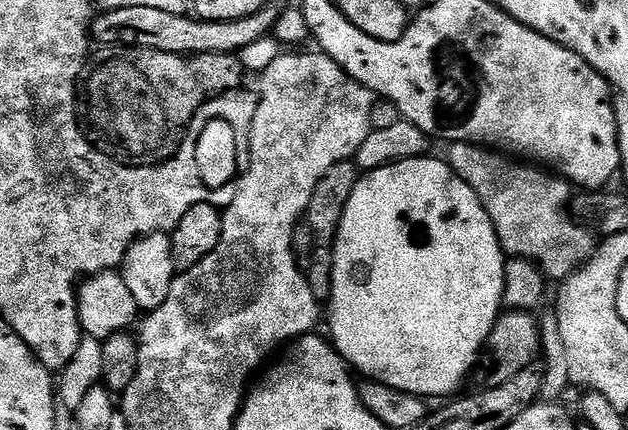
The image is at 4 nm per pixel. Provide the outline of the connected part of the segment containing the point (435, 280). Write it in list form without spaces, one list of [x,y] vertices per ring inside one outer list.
[[[431,158],[406,159],[400,163],[391,163],[388,167],[382,167],[376,171],[360,174],[357,185],[353,189],[353,197],[349,197],[349,205],[345,205],[345,213],[341,217],[341,225],[337,229],[337,237],[335,238],[335,246],[333,248],[335,260],[333,261],[333,269],[331,270],[331,297],[329,300],[329,306],[331,306],[331,335],[329,334],[329,339],[335,350],[342,355],[343,360],[354,368],[358,374],[360,371],[363,377],[366,377],[368,380],[376,383],[384,383],[393,389],[401,389],[405,393],[426,397],[428,400],[439,399],[442,395],[452,394],[451,396],[454,396],[456,394],[454,391],[466,381],[467,374],[474,369],[479,355],[481,359],[481,352],[484,350],[489,333],[493,329],[496,319],[501,314],[501,308],[503,307],[503,286],[505,285],[505,256],[503,254],[503,247],[499,243],[493,221],[489,221],[489,213],[485,213],[485,205],[481,205],[477,193],[473,193],[473,189],[469,189],[469,185],[465,185],[465,181],[461,181],[461,177],[457,177],[457,173],[453,170],[450,163],[444,161],[442,158],[439,158],[440,160]]]

